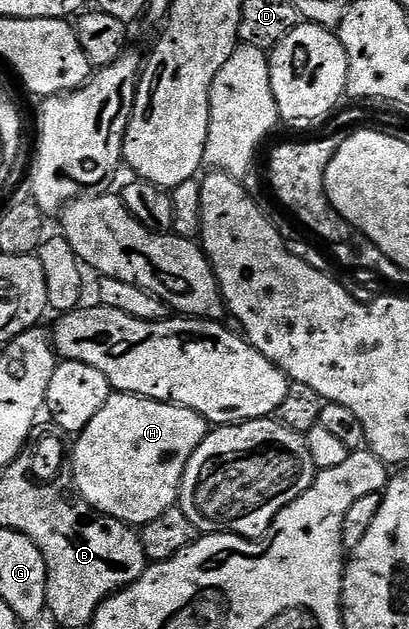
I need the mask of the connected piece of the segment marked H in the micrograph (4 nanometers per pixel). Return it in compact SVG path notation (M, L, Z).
M111 394L110 400L104 405L104 409L100 409L100 413L96 413L96 417L92 417L92 421L88 421L88 425L73 440L73 443L75 442L74 447L72 443L72 474L74 476L74 487L76 491L79 491L77 494L80 496L81 502L88 504L102 515L111 515L113 519L121 519L122 522L131 525L156 521L156 517L160 517L160 513L164 513L168 508L179 502L178 491L182 488L184 469L188 465L192 453L196 453L196 449L204 441L207 433L208 424L206 419L192 409L177 407L175 403L161 403L155 399L143 399L140 395Z

